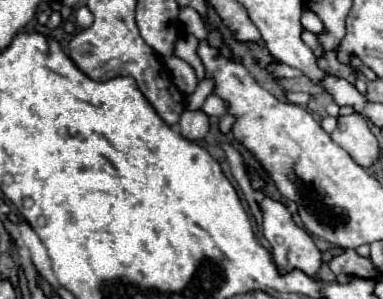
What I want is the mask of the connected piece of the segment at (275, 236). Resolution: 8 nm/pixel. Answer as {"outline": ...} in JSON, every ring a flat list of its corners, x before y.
{"outline":[[264,197,260,201,260,209,262,209,262,217,264,217,264,223,262,223,262,231,264,231,264,237,270,241,272,245,272,257,278,265,278,269,282,273,288,273,292,269,300,269,304,271,306,275,314,277,322,265,322,257,320,257,320,251,318,247,314,245,312,237,294,223,292,219,292,209,288,207,288,203,280,203,272,197]]}

